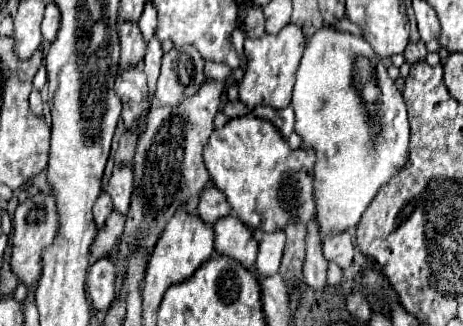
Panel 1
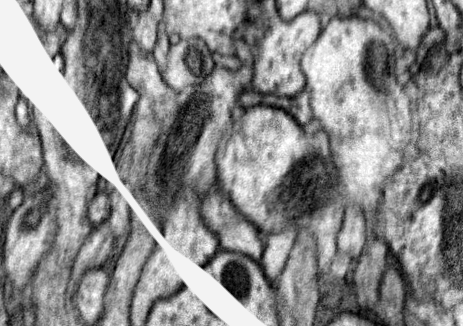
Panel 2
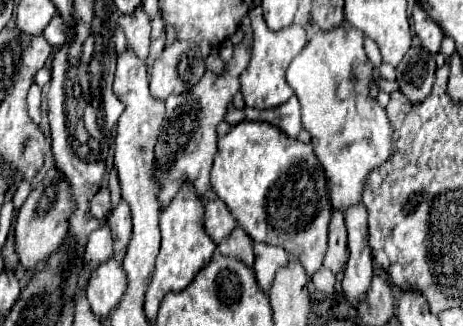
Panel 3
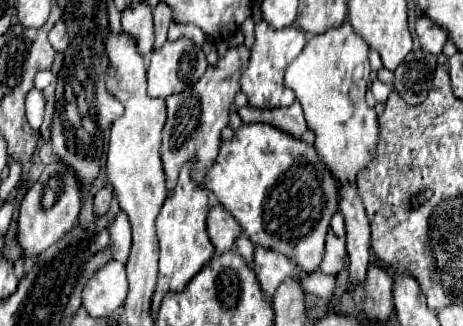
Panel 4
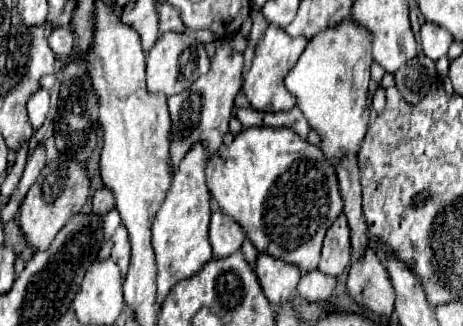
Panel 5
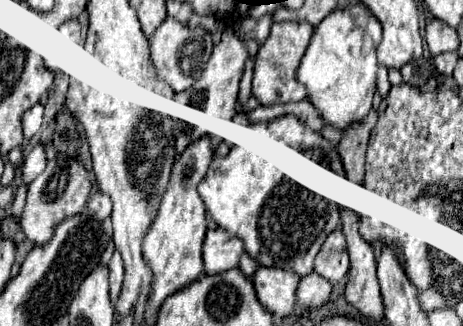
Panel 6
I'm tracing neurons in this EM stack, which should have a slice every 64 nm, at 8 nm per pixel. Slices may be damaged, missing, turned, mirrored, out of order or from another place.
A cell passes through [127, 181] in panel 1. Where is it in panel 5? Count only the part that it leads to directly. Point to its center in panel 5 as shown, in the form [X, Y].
[121, 242]

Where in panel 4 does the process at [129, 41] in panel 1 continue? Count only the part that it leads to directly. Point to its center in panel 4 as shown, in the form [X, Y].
[138, 20]

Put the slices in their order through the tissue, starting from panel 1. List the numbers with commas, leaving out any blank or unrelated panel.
1, 2, 3, 4, 5, 6

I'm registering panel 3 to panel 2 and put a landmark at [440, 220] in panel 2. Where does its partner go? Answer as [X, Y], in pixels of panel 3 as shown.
[422, 235]

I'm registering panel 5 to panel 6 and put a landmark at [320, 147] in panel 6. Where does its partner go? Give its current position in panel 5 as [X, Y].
[314, 157]

